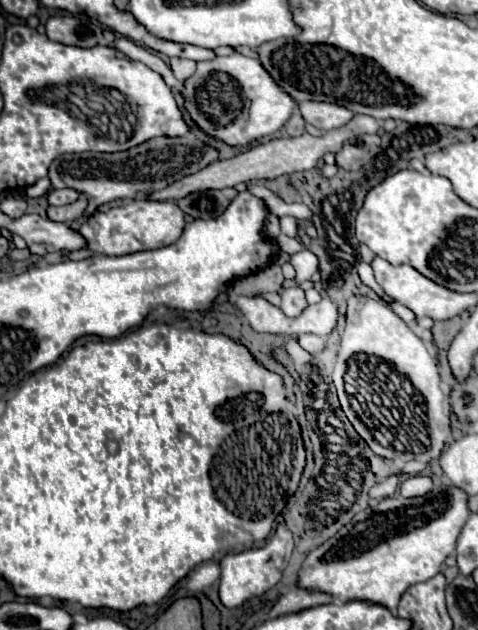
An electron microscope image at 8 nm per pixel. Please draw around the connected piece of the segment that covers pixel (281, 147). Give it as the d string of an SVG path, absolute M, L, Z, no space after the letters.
M358 114L354 120L350 120L346 126L330 130L326 134L322 134L320 138L314 138L310 134L302 134L298 138L280 138L280 140L270 140L268 144L260 144L254 146L242 154L236 154L234 158L228 160L218 160L208 164L204 170L190 174L158 192L148 194L148 200L158 200L158 202L166 202L166 200L180 200L182 196L188 196L192 192L204 192L204 190L212 190L212 188L232 188L240 182L252 182L252 180L272 180L278 178L282 174L290 174L290 172L302 172L302 170L310 170L316 168L318 160L326 154L326 152L338 152L342 142L350 136L358 136L358 134L376 134L380 128L380 122L370 118L370 116L362 116Z

